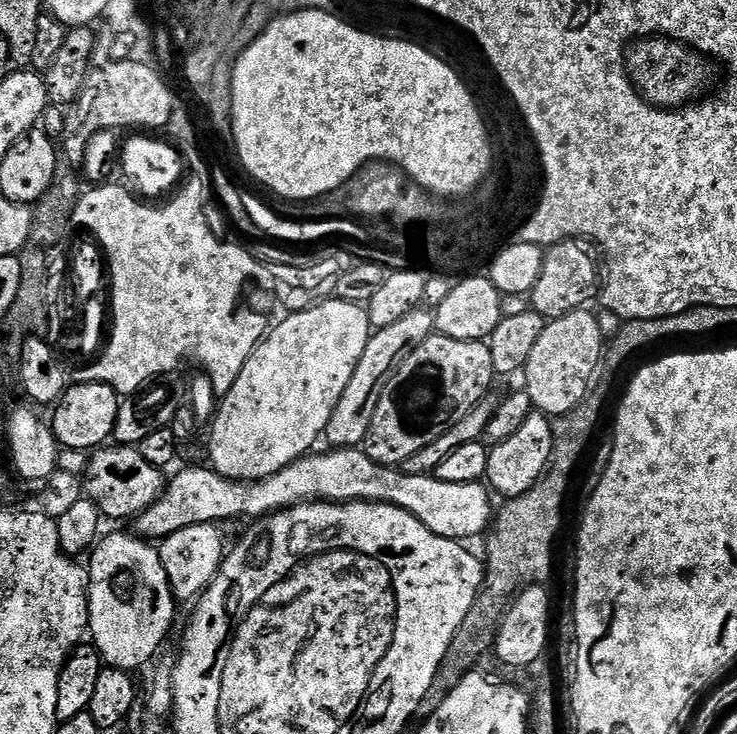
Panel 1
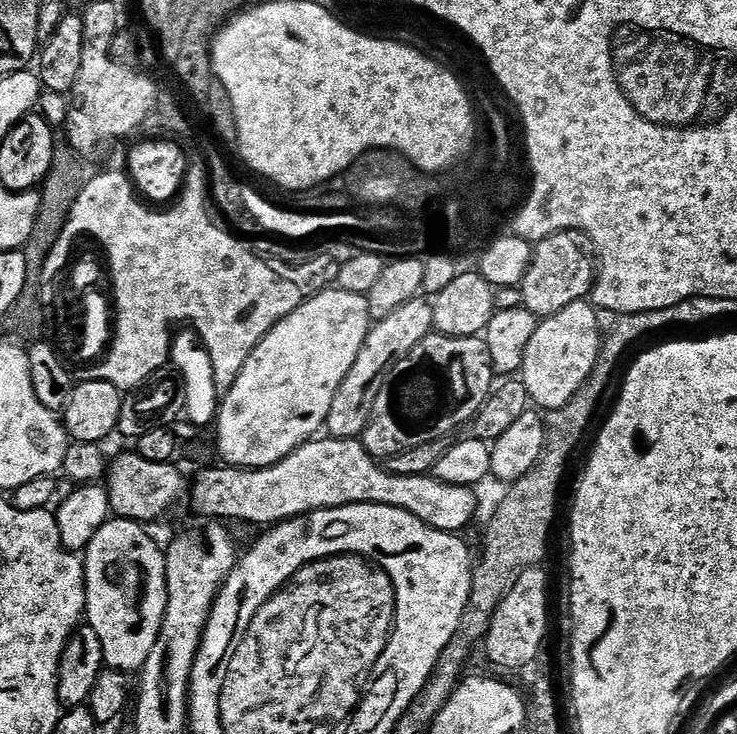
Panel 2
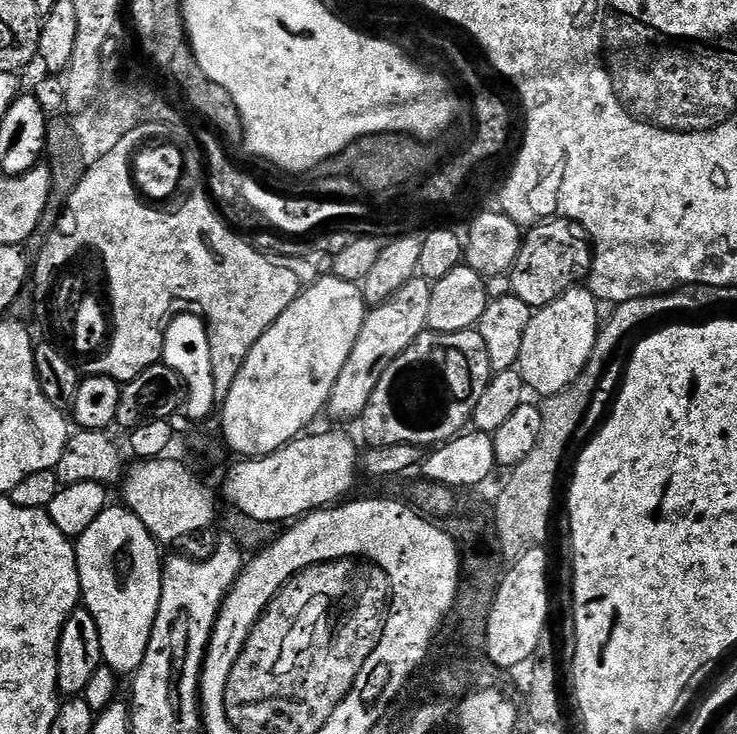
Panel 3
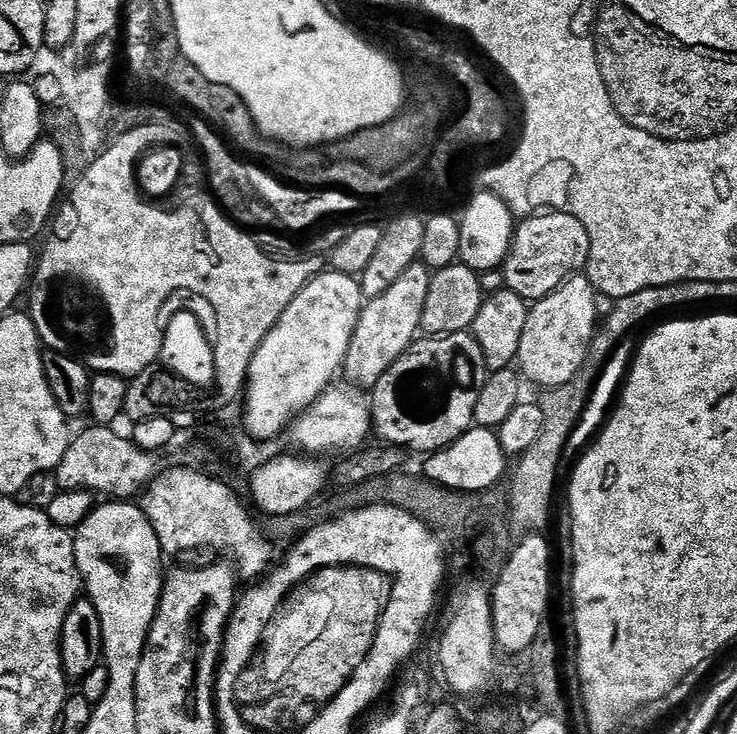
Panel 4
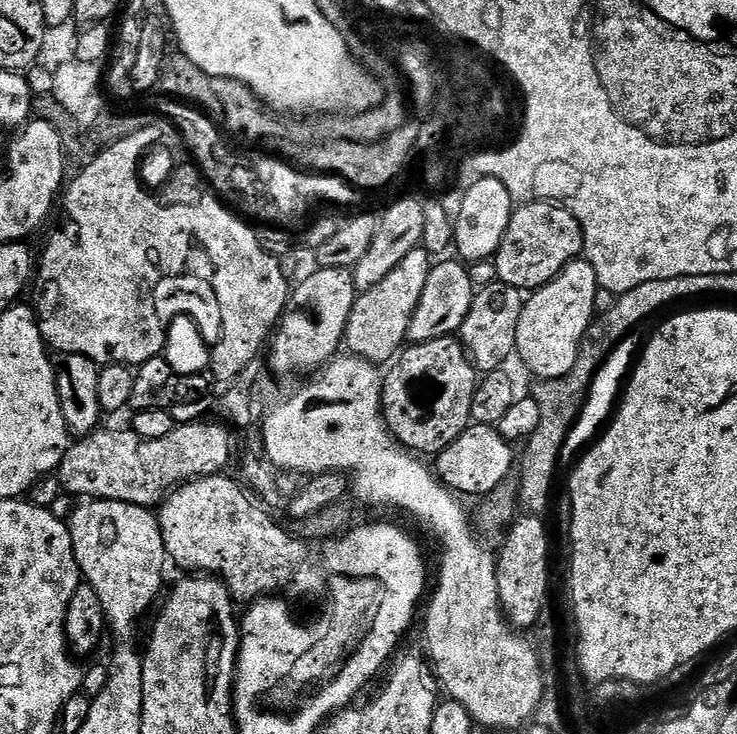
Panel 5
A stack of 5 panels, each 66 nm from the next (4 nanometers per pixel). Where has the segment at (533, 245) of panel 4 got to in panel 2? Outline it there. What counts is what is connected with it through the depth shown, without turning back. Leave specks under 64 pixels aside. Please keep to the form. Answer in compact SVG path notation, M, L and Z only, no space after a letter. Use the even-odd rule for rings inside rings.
M559 232L535 241L532 261L518 286L522 292L523 308L537 318L553 316L574 302L585 299L596 283L597 265L594 252L579 232Z

